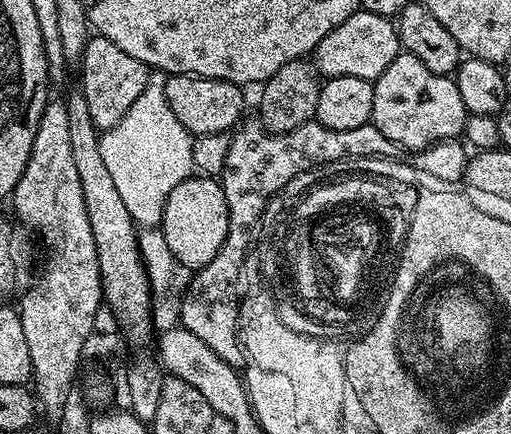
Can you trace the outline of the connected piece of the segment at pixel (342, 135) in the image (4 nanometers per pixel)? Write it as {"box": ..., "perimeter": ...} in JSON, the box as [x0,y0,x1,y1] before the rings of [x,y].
{"box":[178,119,401,365],"perimeter":[[[244,119],[234,129],[231,141],[229,142],[229,154],[225,154],[225,166],[221,183],[225,190],[225,202],[229,206],[229,230],[223,243],[223,248],[217,250],[217,258],[209,262],[203,268],[194,273],[191,285],[187,288],[183,300],[178,301],[180,310],[179,324],[189,334],[197,334],[217,358],[234,365],[240,365],[243,360],[243,347],[239,345],[239,302],[241,299],[241,266],[246,261],[246,246],[249,240],[243,236],[246,224],[254,220],[257,215],[268,211],[269,205],[291,178],[301,174],[302,171],[309,171],[311,168],[321,167],[323,164],[335,163],[341,159],[369,158],[371,156],[398,157],[401,149],[393,142],[393,138],[385,138],[381,130],[373,123],[362,124],[354,130],[329,130],[329,126],[321,126],[318,120],[313,119],[305,122],[305,126],[297,126],[297,130],[288,132],[270,131],[262,119]]]}

